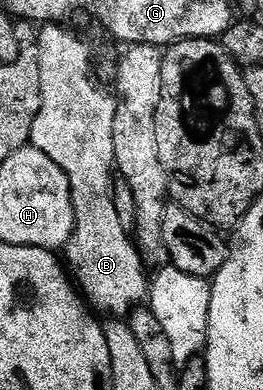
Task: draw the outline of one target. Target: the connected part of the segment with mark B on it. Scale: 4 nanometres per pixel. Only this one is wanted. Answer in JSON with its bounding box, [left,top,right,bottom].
[30,25,151,317]

